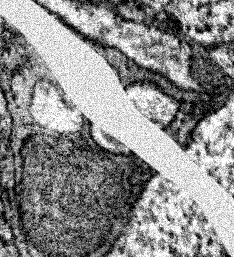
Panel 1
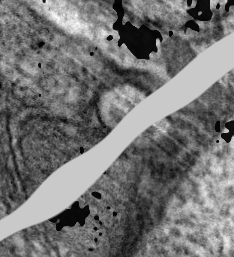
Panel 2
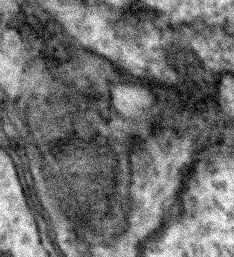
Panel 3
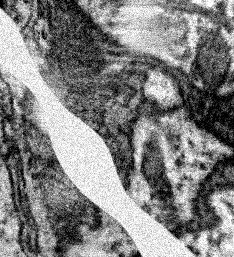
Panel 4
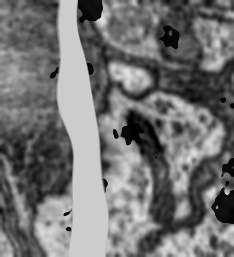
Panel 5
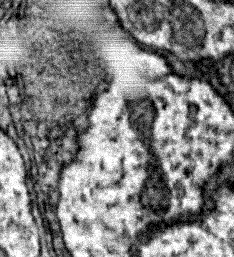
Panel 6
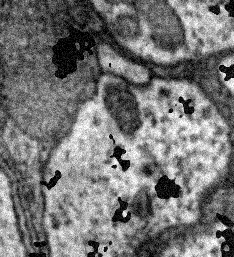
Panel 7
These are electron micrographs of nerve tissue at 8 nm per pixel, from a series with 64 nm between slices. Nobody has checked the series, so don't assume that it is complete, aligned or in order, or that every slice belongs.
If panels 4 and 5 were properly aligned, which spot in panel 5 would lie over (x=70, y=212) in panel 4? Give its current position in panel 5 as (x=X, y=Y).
(x=55, y=192)

